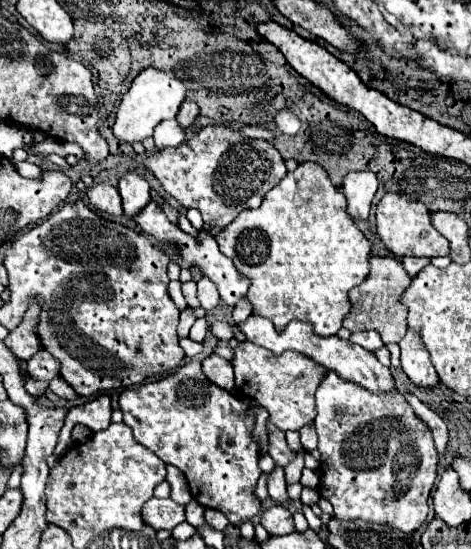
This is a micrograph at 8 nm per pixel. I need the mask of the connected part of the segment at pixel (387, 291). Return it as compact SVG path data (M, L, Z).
M372 257L368 277L350 289L348 297L352 303L350 315L344 319L344 327L354 331L378 331L384 343L398 343L406 335L406 309L398 303L398 295L408 287L410 277L402 269L398 259L392 257Z

